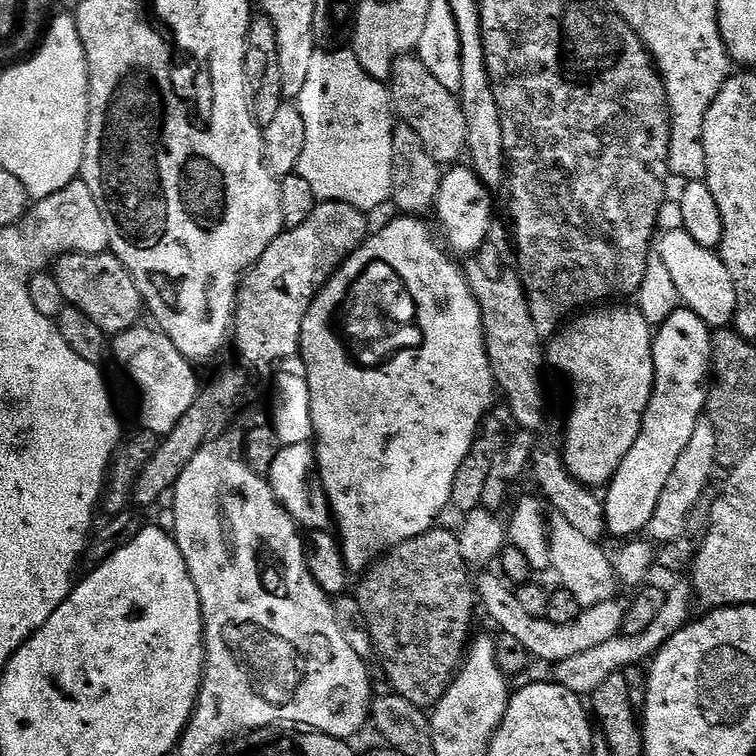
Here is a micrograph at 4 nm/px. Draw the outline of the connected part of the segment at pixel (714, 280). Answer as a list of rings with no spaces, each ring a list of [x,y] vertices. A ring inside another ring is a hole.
[[[665,231],[658,240],[658,259],[670,270],[683,307],[698,314],[698,318],[702,318],[702,322],[706,322],[713,330],[731,325],[736,313],[734,282],[730,278],[730,270],[726,270],[726,266],[713,249],[698,246],[698,242],[694,242],[694,238],[690,238],[686,231]]]

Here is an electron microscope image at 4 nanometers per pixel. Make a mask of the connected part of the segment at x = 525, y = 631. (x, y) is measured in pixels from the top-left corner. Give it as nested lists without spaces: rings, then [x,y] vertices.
[[[484,570],[477,575],[480,576],[476,580],[476,592],[480,595],[480,604],[488,611],[489,618],[500,627],[501,633],[510,634],[519,644],[526,646],[533,661],[545,660],[549,666],[555,666],[566,658],[574,658],[574,654],[583,654],[593,646],[610,642],[610,638],[621,635],[620,627],[624,621],[625,605],[619,599],[585,608],[578,614],[578,618],[574,618],[574,622],[558,626],[554,622],[534,617],[526,610],[522,610],[519,595],[509,587],[504,576],[493,572],[495,571]]]

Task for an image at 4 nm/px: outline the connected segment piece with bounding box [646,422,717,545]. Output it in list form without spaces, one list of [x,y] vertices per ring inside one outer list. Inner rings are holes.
[[[708,422],[697,423],[694,438],[690,438],[686,450],[678,457],[678,463],[670,473],[670,479],[662,490],[662,498],[658,498],[658,506],[654,506],[654,518],[650,518],[646,529],[647,535],[653,541],[666,545],[672,540],[681,539],[688,528],[688,519],[696,508],[696,503],[704,496],[708,488],[708,479],[716,467],[715,431]]]

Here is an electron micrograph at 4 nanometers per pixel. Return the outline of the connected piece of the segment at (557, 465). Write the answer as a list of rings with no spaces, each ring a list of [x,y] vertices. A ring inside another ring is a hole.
[[[563,439],[540,440],[533,443],[532,463],[530,465],[530,474],[540,490],[539,495],[545,499],[547,505],[557,511],[556,514],[561,516],[579,531],[583,537],[598,542],[605,537],[607,528],[605,526],[604,504],[601,497],[596,496],[593,489],[587,485],[580,484],[569,474],[569,470],[564,462],[564,442]]]

